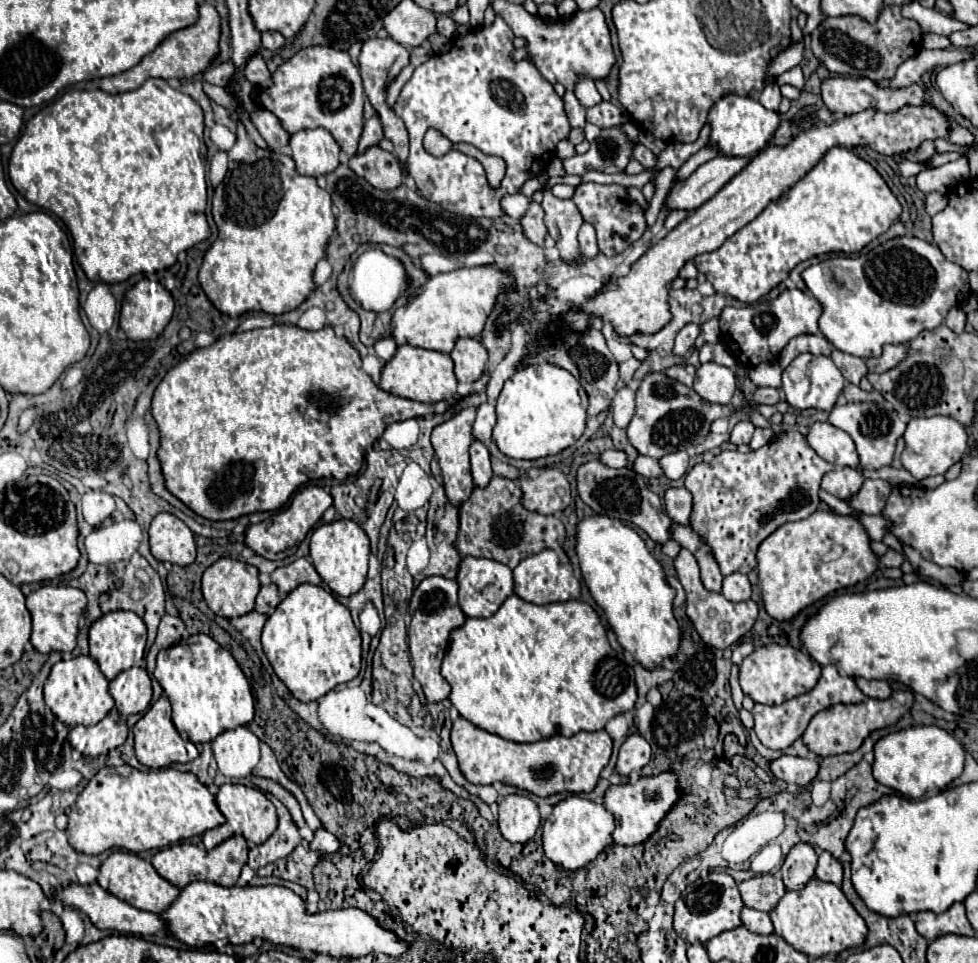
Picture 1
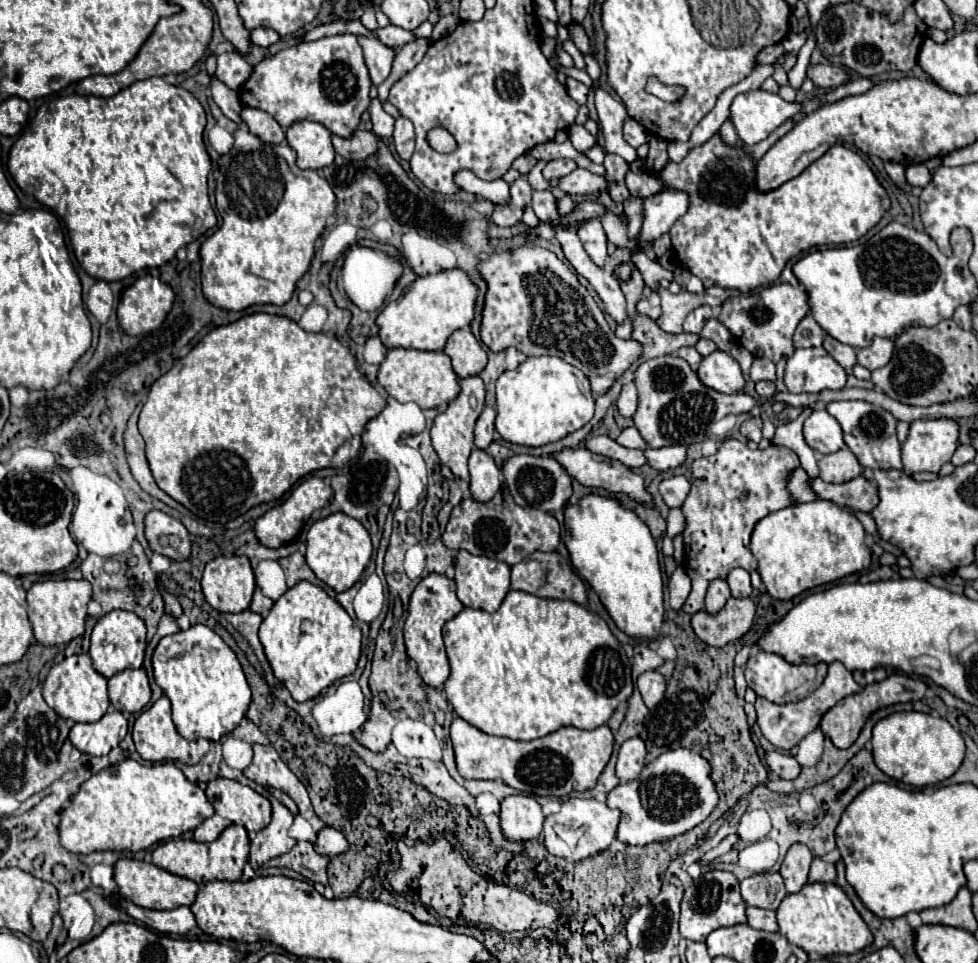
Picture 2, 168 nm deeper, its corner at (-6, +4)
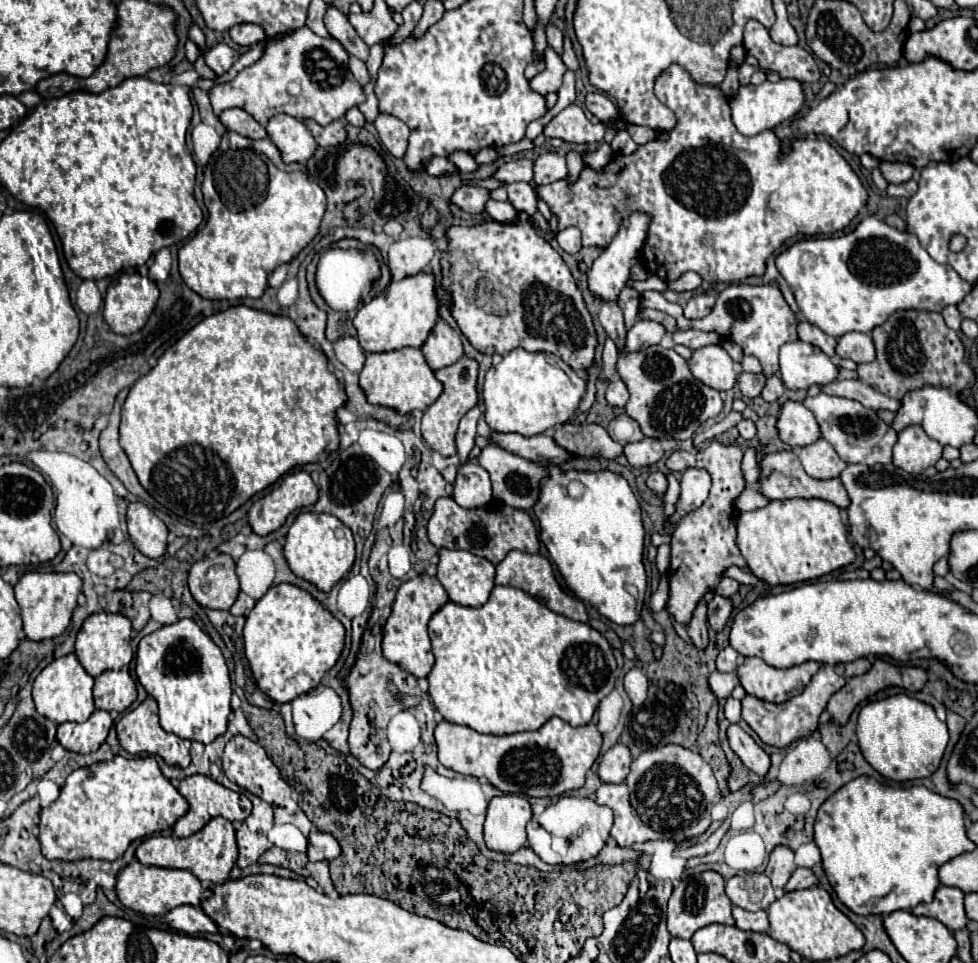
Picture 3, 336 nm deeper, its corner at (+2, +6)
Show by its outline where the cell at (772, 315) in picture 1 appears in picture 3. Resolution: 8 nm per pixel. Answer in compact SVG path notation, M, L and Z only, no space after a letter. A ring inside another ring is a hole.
M729 285L727 289L723 289L717 295L717 303L715 303L713 311L707 317L695 319L695 321L687 321L683 317L681 305L669 303L657 291L643 291L641 293L641 305L669 313L671 317L677 319L679 329L715 331L723 339L735 341L737 345L743 347L745 355L755 355L761 361L765 377L771 377L779 371L779 349L781 349L781 345L797 341L797 321L793 317L793 311L789 309L787 301L783 299L783 293L779 291L779 287L773 287L773 285L757 285L757 287L753 287L753 285Z

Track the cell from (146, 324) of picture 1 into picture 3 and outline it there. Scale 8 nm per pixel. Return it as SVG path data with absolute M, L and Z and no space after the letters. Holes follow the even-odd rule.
M123 273L117 283L107 289L103 317L119 335L131 335L143 329L159 299L155 281L139 273Z

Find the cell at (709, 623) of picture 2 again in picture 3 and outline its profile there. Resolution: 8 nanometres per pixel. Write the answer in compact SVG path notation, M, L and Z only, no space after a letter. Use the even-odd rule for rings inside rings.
M715 595L713 601L709 603L709 613L707 613L707 619L709 619L709 625L715 629L715 631L723 631L729 617L733 613L733 603L731 599L727 597L721 597L721 595Z

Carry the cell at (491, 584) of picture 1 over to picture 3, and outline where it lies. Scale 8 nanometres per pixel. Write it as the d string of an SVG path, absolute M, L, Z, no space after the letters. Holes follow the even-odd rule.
M439 549L439 565L437 579L445 587L449 599L457 605L465 607L481 607L487 603L493 587L495 587L495 565L483 557L477 557L469 551L457 549Z

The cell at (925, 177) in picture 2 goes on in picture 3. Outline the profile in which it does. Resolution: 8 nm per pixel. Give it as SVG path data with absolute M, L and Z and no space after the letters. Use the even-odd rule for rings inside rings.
M883 161L879 167L883 171L883 177L889 183L897 183L897 185L909 181L913 175L913 167L909 163L887 163L887 161Z

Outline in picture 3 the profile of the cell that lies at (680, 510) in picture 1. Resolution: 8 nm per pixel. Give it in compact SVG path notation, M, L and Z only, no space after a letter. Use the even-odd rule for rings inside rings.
M661 471L651 473L649 479L647 479L647 487L661 497L667 491L667 477L665 477L665 473L661 473Z

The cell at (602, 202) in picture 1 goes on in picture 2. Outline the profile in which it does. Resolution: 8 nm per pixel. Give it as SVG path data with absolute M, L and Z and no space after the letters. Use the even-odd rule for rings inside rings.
M575 169L571 175L565 175L559 179L557 189L561 189L567 195L577 195L577 193L595 193L595 191L607 191L607 183L603 177L593 175L587 169Z

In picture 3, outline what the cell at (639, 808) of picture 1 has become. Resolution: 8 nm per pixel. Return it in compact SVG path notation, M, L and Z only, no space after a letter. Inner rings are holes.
M665 745L659 749L651 749L647 753L641 753L631 763L631 773L627 779L619 785L603 783L597 789L597 803L607 805L615 813L615 823L611 829L611 837L621 847L647 843L655 839L691 839L705 833L705 829L711 825L711 807L719 803L721 793L717 787L717 779L709 767L709 763L695 751L685 749L681 745Z

